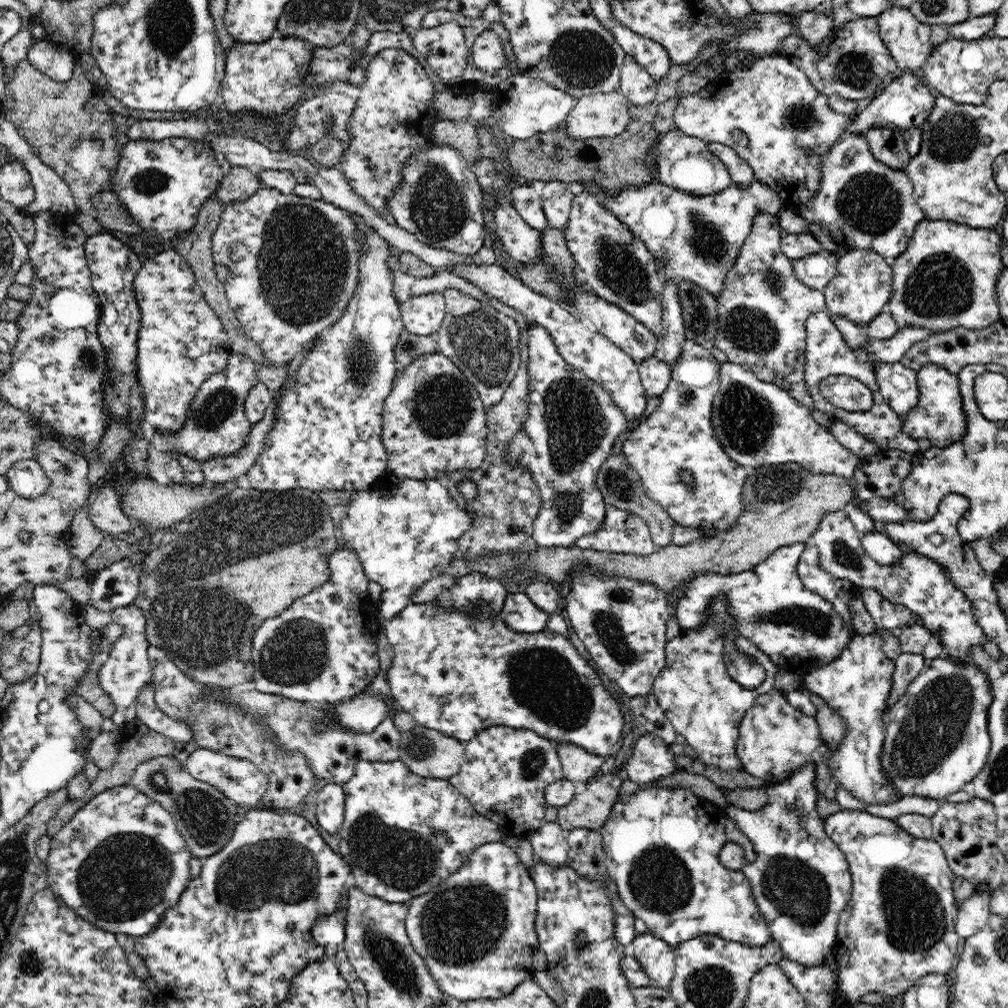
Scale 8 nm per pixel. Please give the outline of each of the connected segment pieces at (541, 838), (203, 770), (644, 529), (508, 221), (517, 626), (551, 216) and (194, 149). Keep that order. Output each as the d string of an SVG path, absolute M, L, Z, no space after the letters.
M546 821L528 839L533 846L536 859L540 859L553 868L568 864L567 831L559 824Z
M195 749L188 760L186 760L185 770L198 780L208 782L218 791L222 792L230 802L234 802L237 806L252 808L267 794L269 789L269 780L266 773L261 772L252 762L243 760L242 758L232 758L222 752L215 750Z
M606 505L604 524L600 530L585 534L573 545L598 552L638 555L645 557L656 552L648 526L643 518L629 510Z
M498 202L493 209L497 234L506 252L522 265L534 265L543 256L540 231L532 228L509 202Z
M525 592L508 593L504 599L500 618L518 633L534 634L546 629L549 613L540 610Z
M562 181L544 182L541 190L543 209L552 228L563 230L568 224L574 194L570 184Z
M172 137L159 141L130 139L121 149L118 168L112 176L112 192L118 195L118 199L128 207L130 215L142 227L140 238L147 237L151 242L160 245L194 228L201 206L214 194L220 181L232 167L225 154L190 138Z

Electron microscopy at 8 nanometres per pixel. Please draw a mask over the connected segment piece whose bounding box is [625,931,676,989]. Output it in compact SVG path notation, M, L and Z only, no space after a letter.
M650 931L637 933L626 947L625 954L633 955L650 977L651 984L668 988L676 966L676 947L656 937Z

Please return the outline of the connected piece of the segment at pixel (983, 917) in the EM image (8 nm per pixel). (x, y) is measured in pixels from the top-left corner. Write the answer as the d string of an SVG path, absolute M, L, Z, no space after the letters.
M976 890L960 904L955 929L962 938L974 936L986 926L990 914L989 902L989 892Z

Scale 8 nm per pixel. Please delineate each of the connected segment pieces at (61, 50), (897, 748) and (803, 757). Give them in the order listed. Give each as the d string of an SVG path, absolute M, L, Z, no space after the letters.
M48 38L30 46L27 59L32 66L46 76L66 82L72 76L75 57L76 55L68 50L68 46L58 44L52 38Z
M945 655L925 659L920 674L885 714L886 738L880 754L880 767L892 787L898 789L900 797L918 796L945 801L984 769L992 746L987 724L988 707L992 702L989 681L987 673L973 663L957 662Z
M773 689L756 697L754 706L744 713L736 753L744 771L765 780L766 787L786 782L795 771L806 767L821 746L821 735L816 717L806 715L786 700L785 693Z

